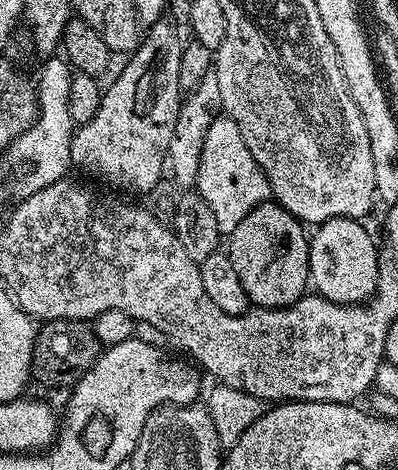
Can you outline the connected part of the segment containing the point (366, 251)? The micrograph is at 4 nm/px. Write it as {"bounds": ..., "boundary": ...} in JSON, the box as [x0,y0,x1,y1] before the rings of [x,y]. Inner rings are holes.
{"bounds":[308,219,380,305],"boundary":[[[327,219],[311,232],[308,277],[315,294],[349,305],[364,305],[371,299],[380,276],[380,257],[377,240],[372,240],[364,225],[359,219]]]}

